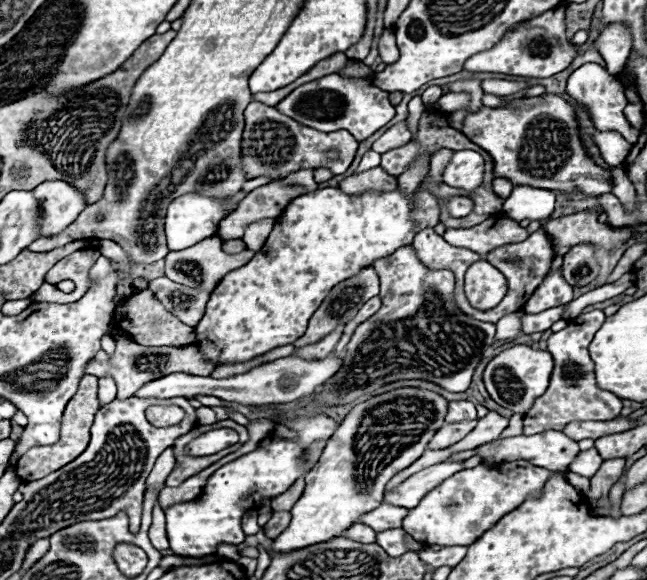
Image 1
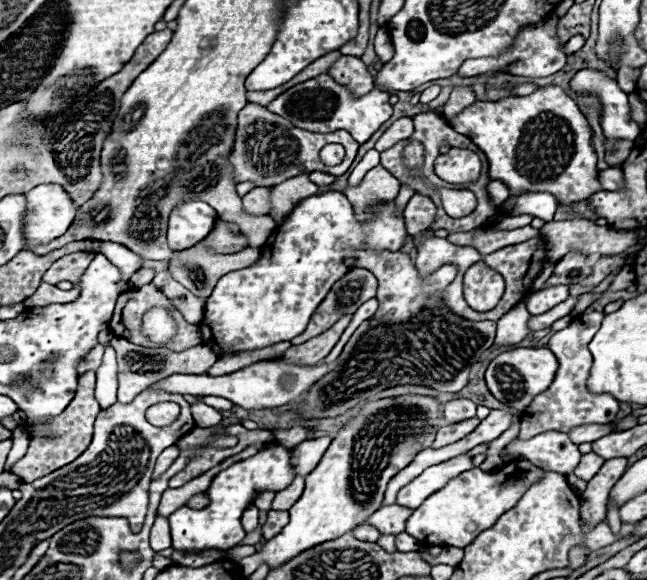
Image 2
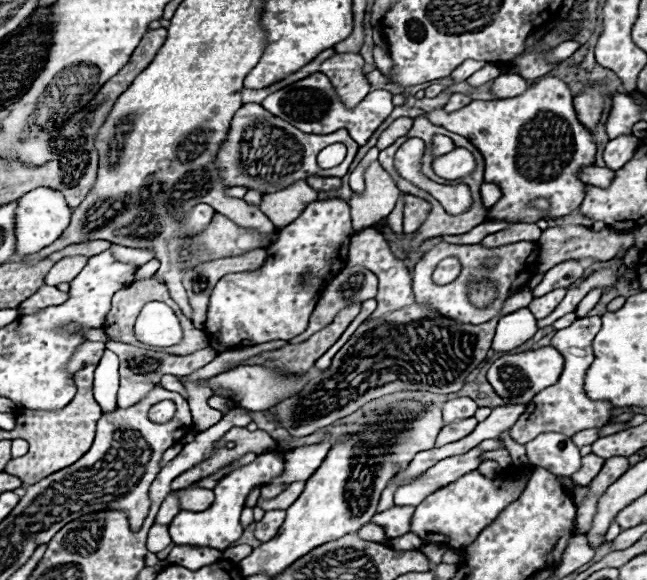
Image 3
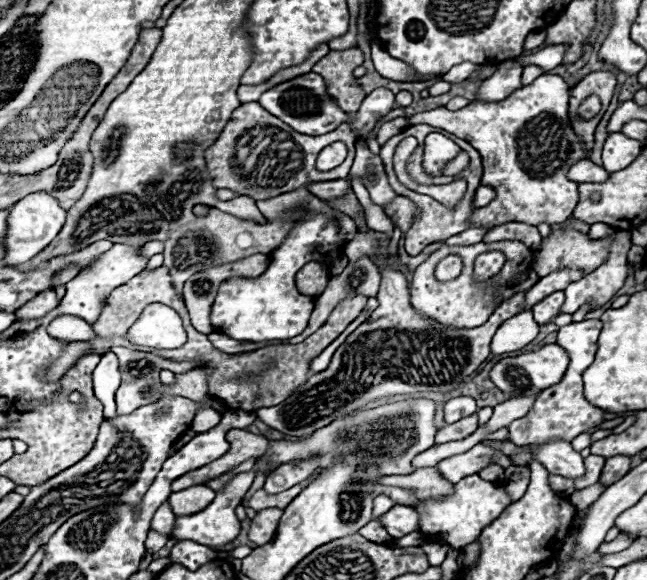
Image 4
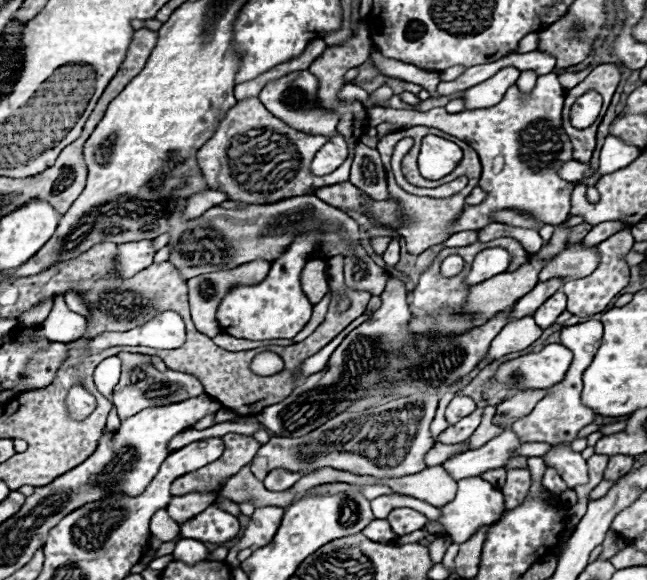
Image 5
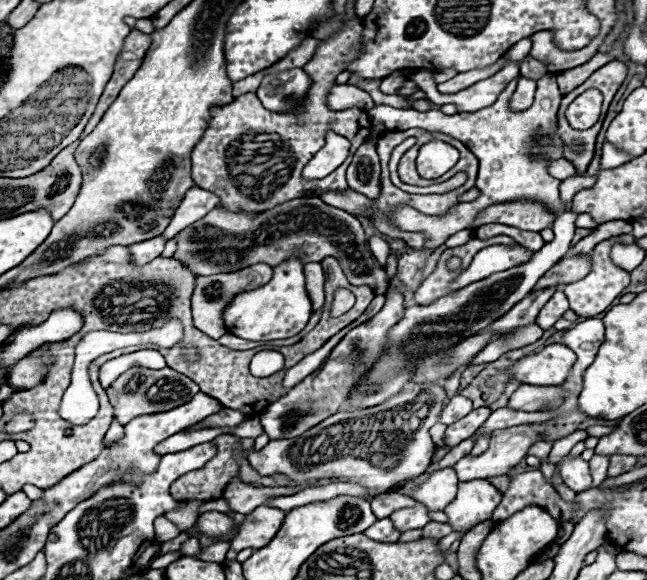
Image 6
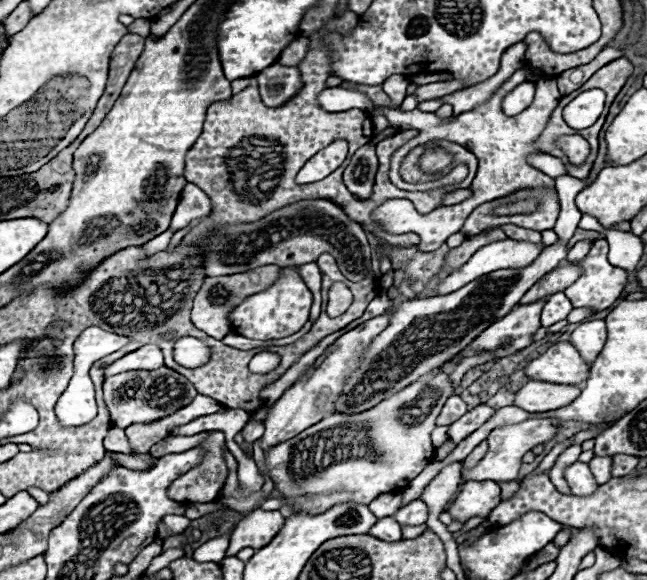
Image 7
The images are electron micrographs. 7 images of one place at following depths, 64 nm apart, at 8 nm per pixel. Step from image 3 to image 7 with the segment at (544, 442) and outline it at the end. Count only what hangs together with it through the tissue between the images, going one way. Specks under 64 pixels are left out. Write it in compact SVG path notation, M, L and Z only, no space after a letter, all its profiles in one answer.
M574 462L572 466L568 466L566 480L568 480L572 496L590 496L592 492L596 492L596 486L598 486L588 464L584 462Z

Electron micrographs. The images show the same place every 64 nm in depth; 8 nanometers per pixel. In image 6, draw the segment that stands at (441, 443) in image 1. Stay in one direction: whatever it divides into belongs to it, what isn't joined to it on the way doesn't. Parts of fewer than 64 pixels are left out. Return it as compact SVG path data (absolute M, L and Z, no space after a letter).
M482 406L482 408L476 408L476 410L472 410L468 416L464 416L462 420L458 420L458 422L454 422L454 424L450 424L448 426L448 430L446 430L446 434L444 434L444 442L446 442L446 446L458 446L462 440L466 440L466 438L470 438L484 422L486 422L486 418L490 416L490 408L488 406Z

